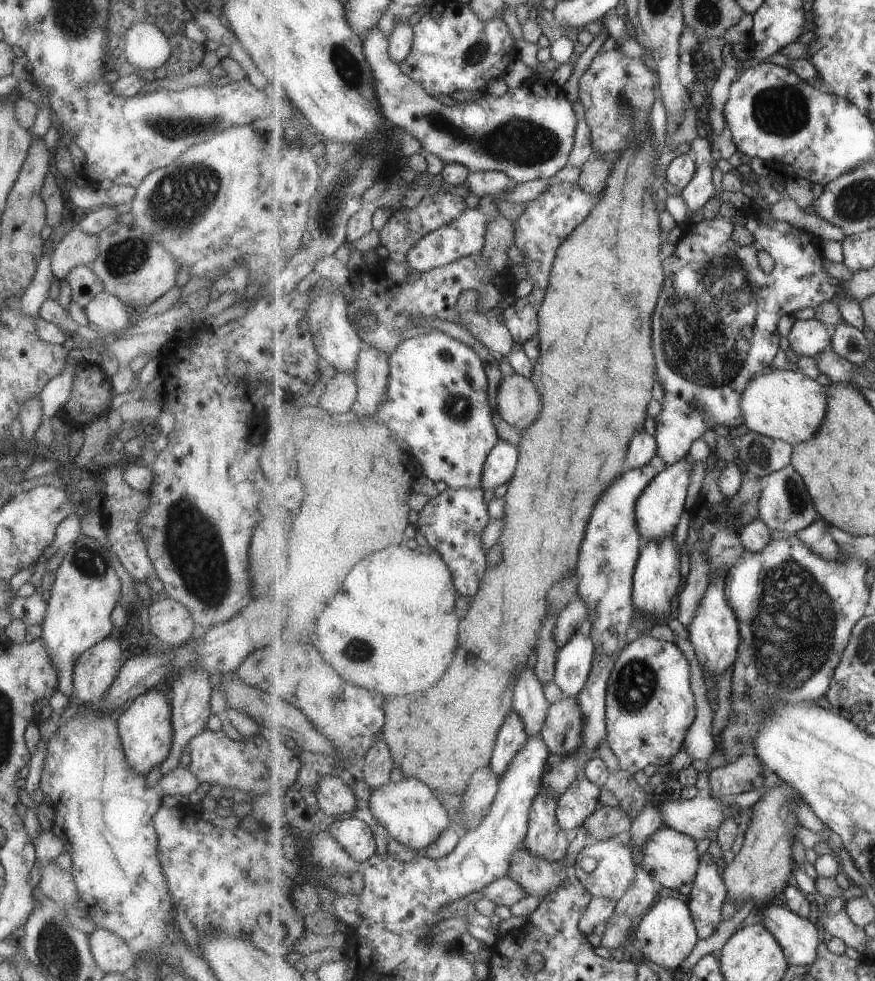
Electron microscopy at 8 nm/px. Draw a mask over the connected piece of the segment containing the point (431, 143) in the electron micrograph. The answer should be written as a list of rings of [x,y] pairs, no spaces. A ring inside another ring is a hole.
[[[375,25],[364,38],[364,50],[367,60],[371,63],[374,70],[374,78],[377,80],[377,92],[378,99],[380,100],[380,105],[382,108],[382,113],[386,116],[387,120],[393,124],[393,126],[399,129],[408,130],[415,138],[418,138],[423,145],[423,152],[429,152],[436,155],[443,163],[461,163],[468,166],[471,172],[479,171],[501,171],[510,176],[515,183],[524,184],[526,182],[535,179],[548,179],[554,177],[562,168],[565,168],[568,164],[568,158],[574,149],[574,144],[576,143],[576,134],[578,130],[577,116],[575,116],[575,110],[573,110],[573,104],[567,100],[567,94],[561,86],[556,85],[551,80],[544,80],[543,82],[529,82],[521,85],[519,88],[507,91],[502,97],[495,97],[487,92],[481,93],[481,99],[477,99],[474,102],[458,102],[454,106],[446,106],[443,102],[440,102],[437,98],[427,92],[427,88],[423,86],[419,81],[412,79],[409,75],[403,72],[401,66],[397,62],[393,62],[393,58],[390,55],[389,47],[390,42],[388,40],[389,35],[385,36],[379,26]]]

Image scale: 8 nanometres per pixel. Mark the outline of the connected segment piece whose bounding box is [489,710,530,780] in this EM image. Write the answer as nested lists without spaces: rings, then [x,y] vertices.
[[[513,710],[500,730],[489,764],[499,780],[507,772],[511,761],[519,754],[520,750],[523,750],[529,737],[526,722],[517,711]]]

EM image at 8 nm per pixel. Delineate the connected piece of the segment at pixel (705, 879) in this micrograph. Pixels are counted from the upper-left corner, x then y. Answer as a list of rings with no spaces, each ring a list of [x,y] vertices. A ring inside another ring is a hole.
[[[705,853],[700,860],[700,867],[698,870],[698,875],[694,880],[694,889],[690,893],[690,907],[692,913],[694,914],[694,921],[698,928],[698,935],[700,938],[709,938],[713,936],[713,932],[717,930],[717,926],[721,924],[721,918],[723,912],[721,908],[725,906],[728,896],[728,888],[726,887],[724,878],[717,872],[717,864],[715,863],[715,858],[712,858],[710,855]]]

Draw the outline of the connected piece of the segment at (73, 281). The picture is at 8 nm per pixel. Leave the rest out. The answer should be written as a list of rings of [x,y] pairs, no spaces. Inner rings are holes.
[[[88,265],[73,267],[65,278],[70,288],[70,300],[83,308],[98,292],[102,291],[102,282]]]

